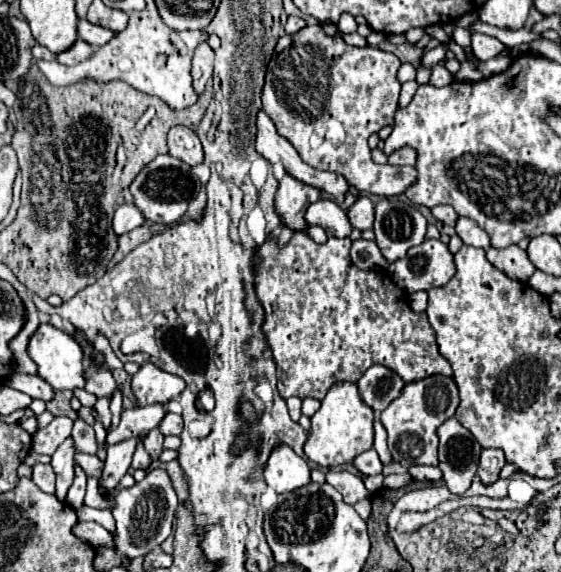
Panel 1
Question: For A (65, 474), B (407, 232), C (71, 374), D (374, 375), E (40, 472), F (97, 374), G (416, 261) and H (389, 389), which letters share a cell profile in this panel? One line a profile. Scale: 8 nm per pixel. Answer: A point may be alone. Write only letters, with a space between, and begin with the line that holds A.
A
B
C
D H
E
F
G

